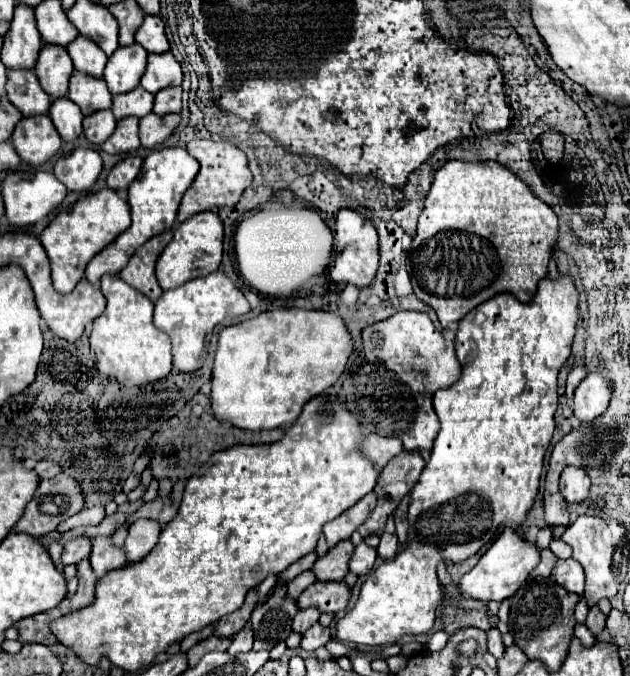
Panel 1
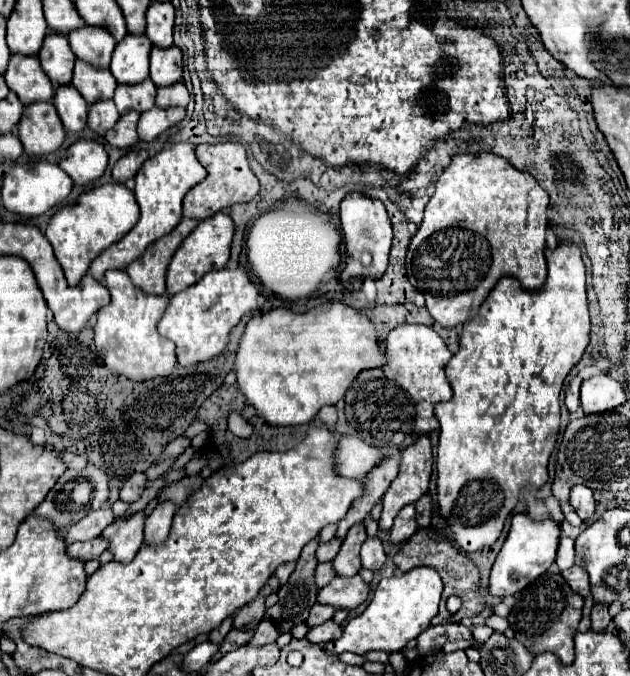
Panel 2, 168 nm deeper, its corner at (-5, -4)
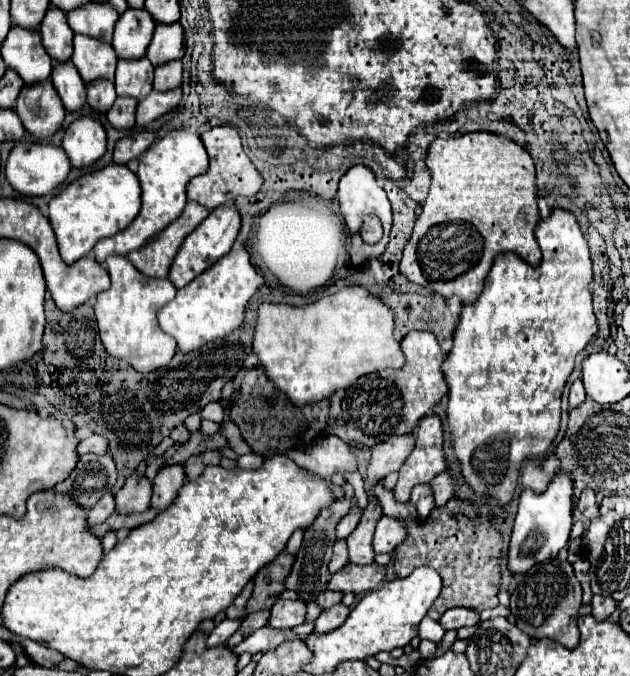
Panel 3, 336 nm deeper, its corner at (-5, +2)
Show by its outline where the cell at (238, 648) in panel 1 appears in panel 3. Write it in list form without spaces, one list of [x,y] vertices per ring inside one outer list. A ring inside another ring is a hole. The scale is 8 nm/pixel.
[[[279,599],[271,607],[271,617],[269,617],[267,627],[291,629],[295,625],[301,625],[303,621],[305,621],[305,603],[289,601],[289,599]]]

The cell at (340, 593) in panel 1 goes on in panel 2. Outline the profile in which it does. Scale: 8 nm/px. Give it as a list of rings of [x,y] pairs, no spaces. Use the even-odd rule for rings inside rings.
[[[359,575],[355,577],[335,577],[329,585],[319,591],[319,603],[333,605],[335,609],[355,609],[369,597],[369,583]]]

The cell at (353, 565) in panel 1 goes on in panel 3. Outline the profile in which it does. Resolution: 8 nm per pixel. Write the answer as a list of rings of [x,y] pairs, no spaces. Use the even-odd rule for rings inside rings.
[[[381,517],[373,535],[373,551],[375,553],[391,553],[395,545],[399,545],[405,539],[405,527],[399,523],[399,519],[393,517]]]

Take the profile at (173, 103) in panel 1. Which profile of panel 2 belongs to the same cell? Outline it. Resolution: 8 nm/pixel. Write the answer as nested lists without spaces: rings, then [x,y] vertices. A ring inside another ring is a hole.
[[[177,81],[175,85],[169,85],[169,87],[163,87],[163,89],[157,89],[157,99],[155,99],[155,105],[161,107],[161,109],[167,109],[167,107],[187,107],[189,103],[189,91],[185,87],[183,81]]]

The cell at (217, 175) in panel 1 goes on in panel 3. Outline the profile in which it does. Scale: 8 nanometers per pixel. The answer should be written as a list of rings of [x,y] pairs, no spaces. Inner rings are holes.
[[[229,125],[213,127],[211,131],[201,135],[201,141],[203,141],[207,155],[209,155],[209,171],[205,175],[193,177],[189,181],[189,185],[187,185],[187,199],[189,201],[201,203],[203,207],[207,207],[211,211],[219,205],[233,203],[235,197],[239,197],[239,195],[251,197],[261,189],[263,177],[259,175],[259,171],[255,169],[251,159],[245,155],[241,137],[233,127],[229,127]]]

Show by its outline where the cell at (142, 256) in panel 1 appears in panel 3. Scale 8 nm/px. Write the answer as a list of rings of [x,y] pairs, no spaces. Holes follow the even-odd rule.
[[[187,201],[183,213],[179,219],[175,219],[171,225],[167,225],[159,235],[155,235],[149,243],[145,243],[141,249],[127,255],[127,259],[143,271],[147,277],[167,277],[171,261],[181,247],[183,239],[209,215],[209,209]]]

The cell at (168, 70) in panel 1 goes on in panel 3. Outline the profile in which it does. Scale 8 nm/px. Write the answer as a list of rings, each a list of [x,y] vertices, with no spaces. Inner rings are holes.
[[[179,23],[171,25],[157,25],[153,33],[153,41],[147,47],[147,59],[151,61],[153,67],[165,65],[169,61],[181,59],[185,53],[183,45],[183,29]]]

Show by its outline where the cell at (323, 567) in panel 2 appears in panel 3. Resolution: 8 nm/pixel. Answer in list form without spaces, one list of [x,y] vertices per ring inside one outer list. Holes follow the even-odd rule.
[[[337,541],[333,545],[333,557],[329,561],[329,573],[337,573],[347,563],[349,563],[349,559],[347,559],[347,545],[345,545],[345,541]]]

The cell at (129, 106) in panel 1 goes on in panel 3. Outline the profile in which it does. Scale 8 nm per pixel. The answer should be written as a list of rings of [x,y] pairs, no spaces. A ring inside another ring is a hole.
[[[135,59],[135,63],[117,63],[115,73],[115,89],[119,97],[133,97],[137,101],[145,99],[153,89],[153,67],[143,59]]]

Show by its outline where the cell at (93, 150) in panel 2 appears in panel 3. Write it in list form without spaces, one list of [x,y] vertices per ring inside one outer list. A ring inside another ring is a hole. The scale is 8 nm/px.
[[[81,117],[73,121],[63,137],[63,149],[73,167],[89,167],[105,153],[105,129],[99,121],[91,117]]]

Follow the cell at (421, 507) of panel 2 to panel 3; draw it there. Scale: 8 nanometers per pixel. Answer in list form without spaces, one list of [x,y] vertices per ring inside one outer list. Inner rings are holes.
[[[443,471],[439,473],[431,483],[429,483],[431,491],[433,491],[433,499],[435,499],[435,505],[437,507],[443,507],[451,495],[453,495],[453,481],[451,481],[451,475],[449,471]]]

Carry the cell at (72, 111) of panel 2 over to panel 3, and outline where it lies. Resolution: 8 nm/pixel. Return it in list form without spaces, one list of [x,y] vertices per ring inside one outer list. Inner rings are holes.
[[[55,63],[51,73],[51,83],[57,89],[65,109],[69,113],[79,111],[85,105],[85,83],[79,79],[79,73],[71,63]]]

